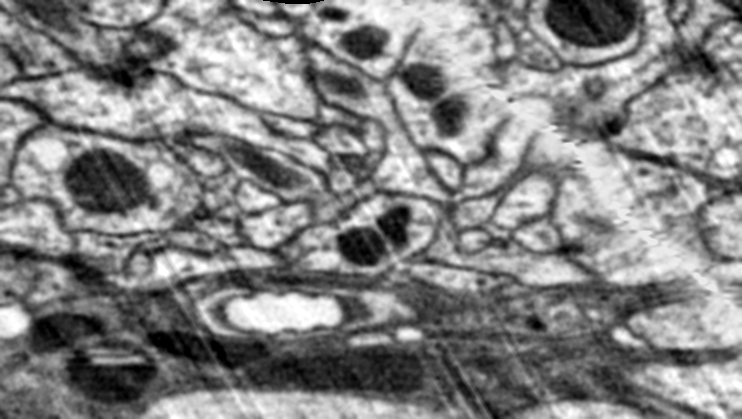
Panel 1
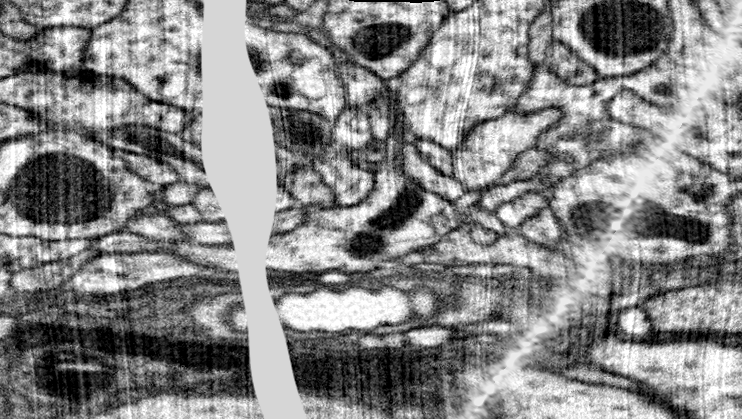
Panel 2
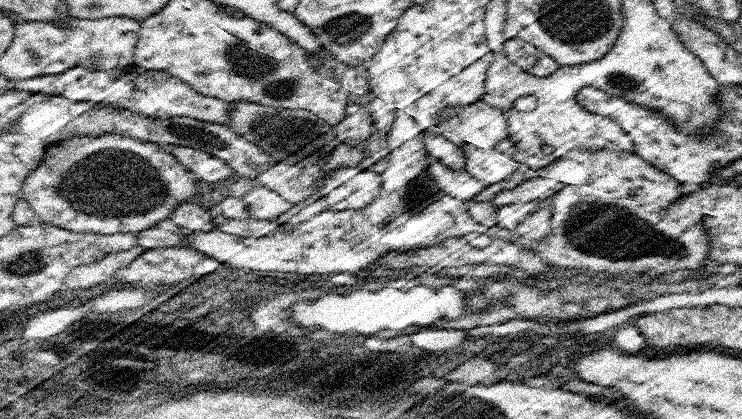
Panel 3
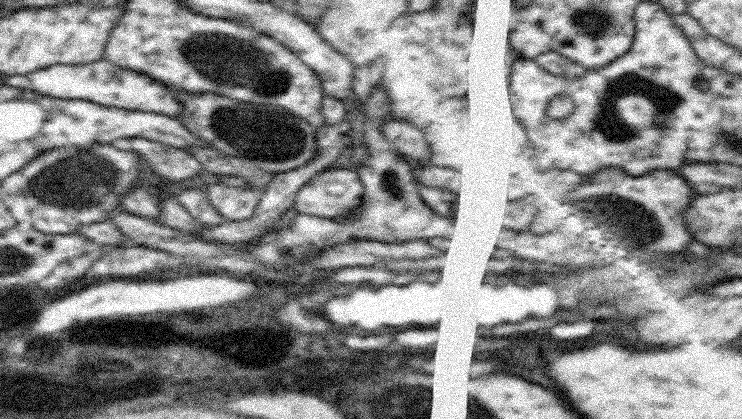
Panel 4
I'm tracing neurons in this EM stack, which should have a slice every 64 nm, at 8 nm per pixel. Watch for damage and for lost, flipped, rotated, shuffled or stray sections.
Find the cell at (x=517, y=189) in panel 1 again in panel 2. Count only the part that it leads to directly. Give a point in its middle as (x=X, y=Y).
(x=510, y=215)

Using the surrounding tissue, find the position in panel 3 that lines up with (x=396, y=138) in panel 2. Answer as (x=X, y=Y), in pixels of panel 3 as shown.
(x=402, y=139)

